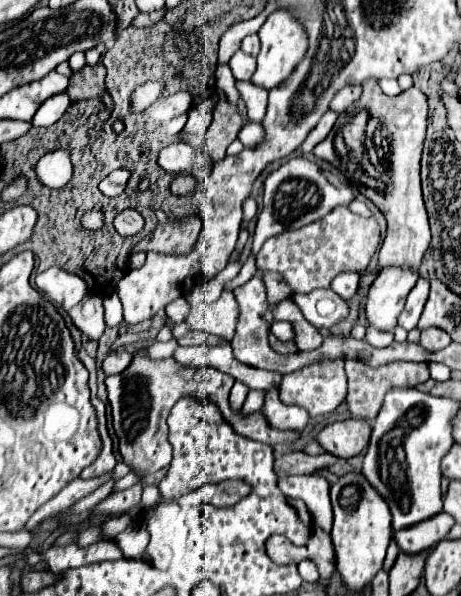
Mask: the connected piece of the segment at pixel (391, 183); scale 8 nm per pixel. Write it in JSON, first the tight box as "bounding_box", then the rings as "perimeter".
{"bounding_box":[351,81,431,269],"perimeter":[[[365,81],[359,105],[367,109],[367,113],[383,117],[383,121],[387,121],[387,137],[391,137],[391,145],[387,145],[387,163],[391,163],[387,165],[387,185],[379,189],[379,185],[365,185],[365,181],[359,183],[351,177],[351,185],[363,197],[371,199],[387,219],[387,235],[379,249],[379,267],[407,265],[411,269],[419,269],[421,259],[431,243],[420,177],[423,139],[429,113],[427,95],[421,89],[411,87],[395,97],[389,97],[379,89],[377,81]]]}

